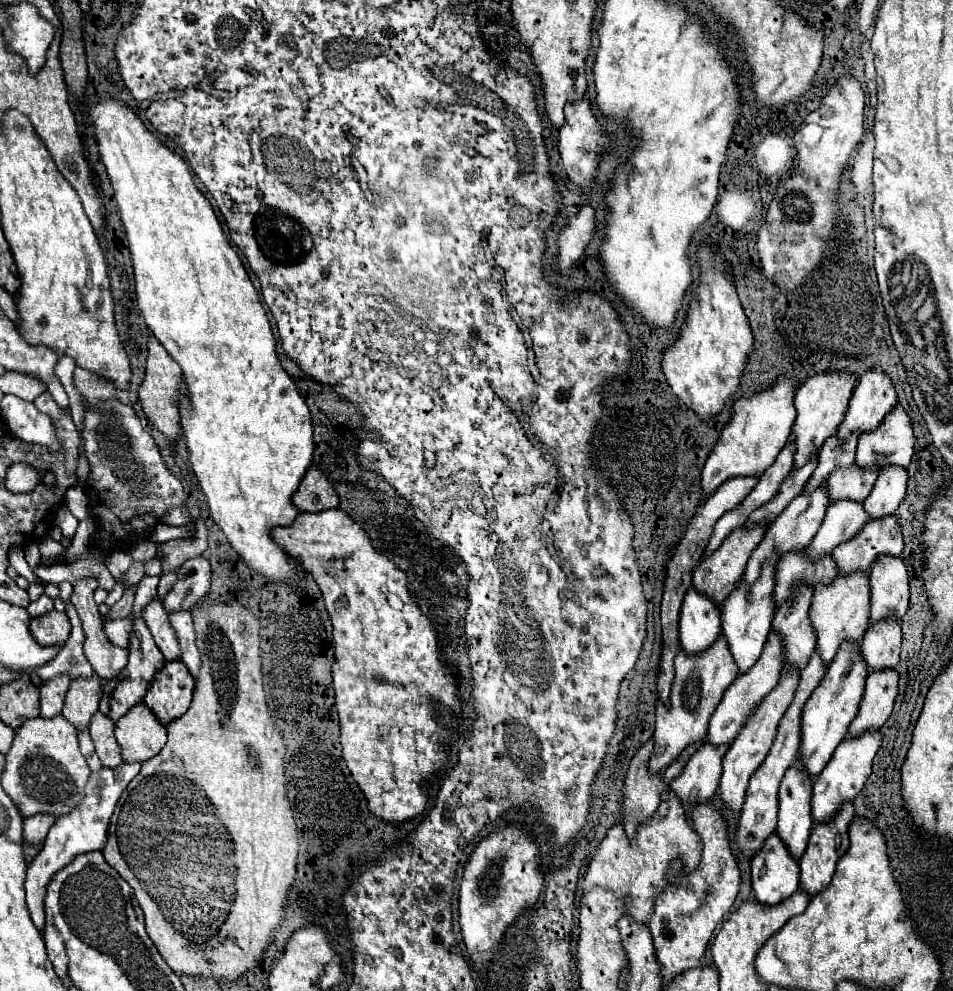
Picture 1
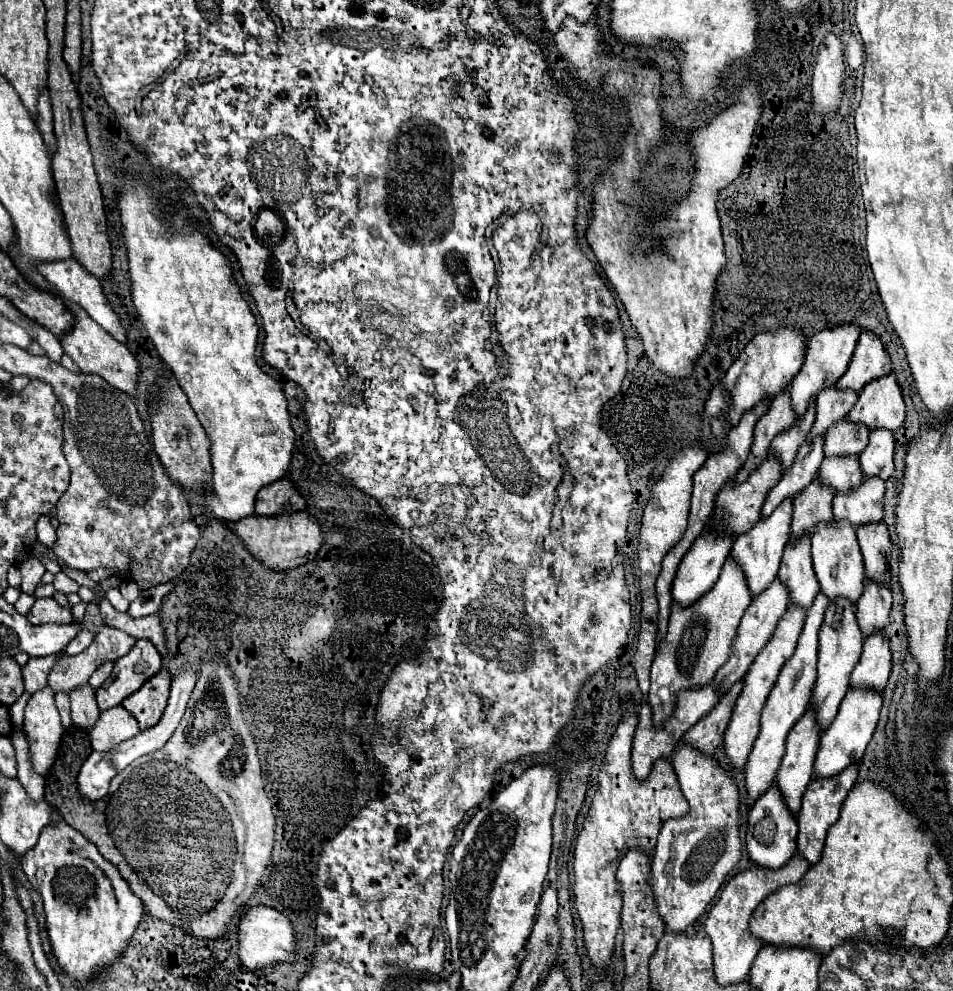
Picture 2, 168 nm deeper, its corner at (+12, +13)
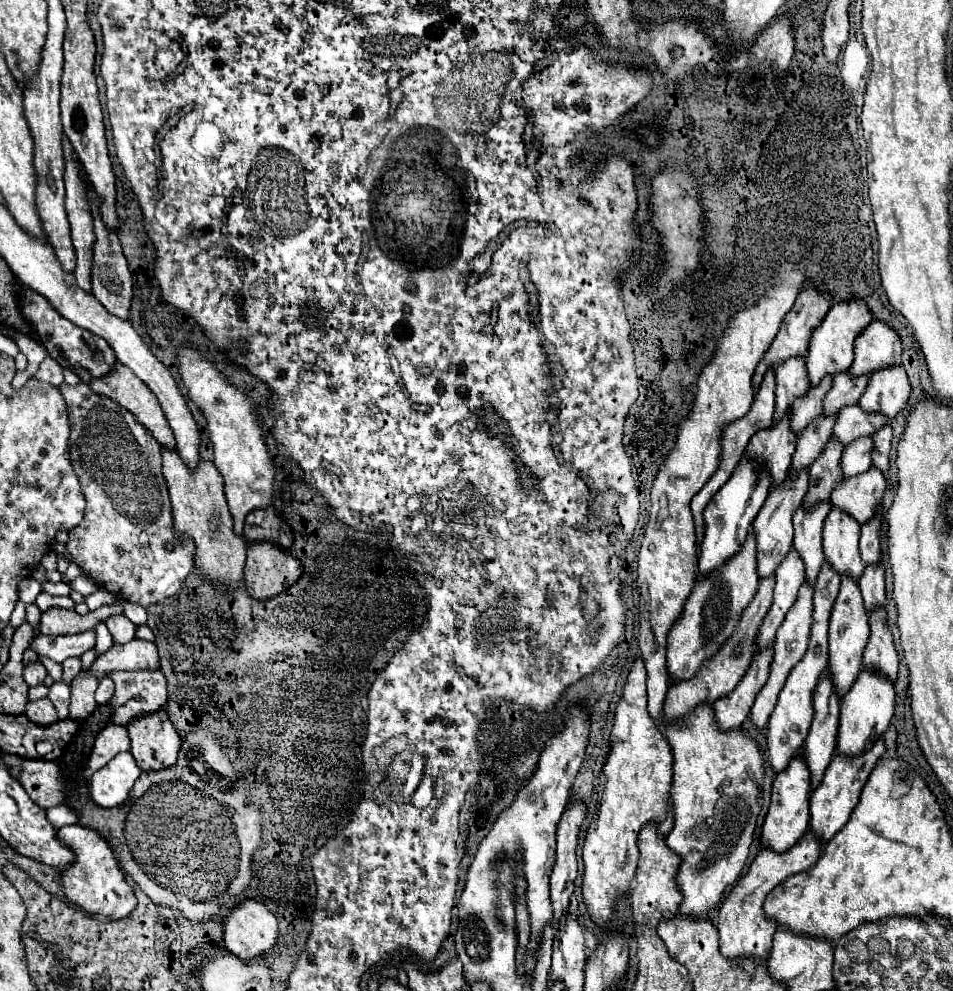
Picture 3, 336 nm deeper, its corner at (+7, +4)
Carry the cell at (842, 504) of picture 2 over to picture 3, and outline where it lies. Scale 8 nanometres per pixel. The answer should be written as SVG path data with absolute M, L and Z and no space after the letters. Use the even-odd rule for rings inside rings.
M870 467L870 471L844 477L832 491L830 501L834 507L844 509L850 513L858 523L866 523L872 515L876 505L882 501L886 489L886 479L882 471Z

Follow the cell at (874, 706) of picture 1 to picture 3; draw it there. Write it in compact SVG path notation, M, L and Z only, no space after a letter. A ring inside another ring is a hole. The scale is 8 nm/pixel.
M874 609L868 617L870 639L864 649L864 667L876 669L894 681L898 671L898 655L892 643L892 633L886 625L886 609Z

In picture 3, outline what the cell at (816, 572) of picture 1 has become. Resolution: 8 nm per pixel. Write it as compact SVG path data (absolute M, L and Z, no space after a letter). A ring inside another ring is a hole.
M832 435L826 447L822 449L820 457L810 465L810 487L804 497L806 509L830 499L830 489L834 489L834 485L842 479L842 469L840 469L842 449L844 445L840 445Z

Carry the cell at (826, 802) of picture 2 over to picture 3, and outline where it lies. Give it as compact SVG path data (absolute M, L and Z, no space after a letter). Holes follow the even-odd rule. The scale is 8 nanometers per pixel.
M878 737L878 741L874 741L874 747L868 749L866 753L860 753L858 757L846 757L846 755L834 755L828 769L824 771L824 779L822 783L812 791L812 797L810 797L810 829L820 835L822 841L828 841L834 837L834 833L838 833L852 809L856 807L858 799L860 799L860 791L862 787L866 785L874 765L878 763L878 759L884 755L884 739Z

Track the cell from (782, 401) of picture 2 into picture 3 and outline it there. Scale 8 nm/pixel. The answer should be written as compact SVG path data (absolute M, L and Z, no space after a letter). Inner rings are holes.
M790 357L782 365L778 365L774 373L776 373L776 413L774 417L778 419L782 417L782 413L790 409L792 401L798 395L806 393L806 389L810 387L810 379L806 373L804 357Z

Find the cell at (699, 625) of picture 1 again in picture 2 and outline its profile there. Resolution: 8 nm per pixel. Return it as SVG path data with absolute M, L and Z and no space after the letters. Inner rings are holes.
M701 534L701 538L697 538L697 544L693 544L693 548L681 560L673 580L671 594L679 606L689 608L713 588L723 562L729 556L731 544L733 540L717 540L717 536Z

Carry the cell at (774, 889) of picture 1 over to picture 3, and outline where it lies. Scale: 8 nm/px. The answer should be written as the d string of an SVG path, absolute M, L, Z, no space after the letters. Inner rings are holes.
M796 753L796 757L790 759L788 767L776 775L772 787L772 803L762 827L762 845L772 847L778 853L790 849L798 841L798 837L802 837L808 829L808 819L810 819L808 799L810 799L810 771L804 757Z

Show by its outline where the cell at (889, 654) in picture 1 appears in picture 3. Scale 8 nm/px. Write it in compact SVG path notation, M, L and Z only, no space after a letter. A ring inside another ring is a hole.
M866 565L862 577L858 577L858 587L864 597L864 605L868 611L886 605L886 591L884 591L884 565Z

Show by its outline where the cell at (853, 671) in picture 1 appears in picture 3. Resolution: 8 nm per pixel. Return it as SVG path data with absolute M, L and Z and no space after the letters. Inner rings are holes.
M842 577L840 593L830 617L830 673L840 697L850 689L856 679L856 673L862 669L862 653L868 643L868 633L868 611L864 609L860 589L852 577Z

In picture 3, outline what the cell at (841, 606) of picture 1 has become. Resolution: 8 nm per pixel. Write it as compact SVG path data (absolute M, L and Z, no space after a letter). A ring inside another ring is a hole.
M832 507L824 521L824 555L834 569L858 579L864 571L864 563L858 551L860 523L846 515L842 509Z

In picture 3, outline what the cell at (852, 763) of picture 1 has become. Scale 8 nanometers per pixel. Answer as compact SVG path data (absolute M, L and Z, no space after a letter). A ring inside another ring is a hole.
M862 669L852 687L840 699L840 733L836 751L848 757L856 757L864 749L870 749L874 741L886 731L894 715L894 683L878 671Z

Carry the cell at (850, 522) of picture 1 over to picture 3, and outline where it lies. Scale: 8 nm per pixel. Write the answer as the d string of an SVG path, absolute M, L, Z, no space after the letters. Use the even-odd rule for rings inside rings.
M858 437L856 441L844 447L844 453L842 453L844 477L864 473L866 469L872 467L872 459L870 459L872 447L874 447L872 437Z

